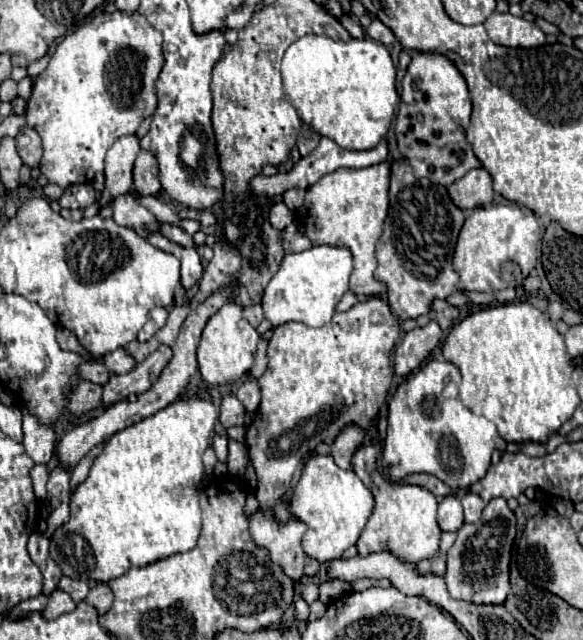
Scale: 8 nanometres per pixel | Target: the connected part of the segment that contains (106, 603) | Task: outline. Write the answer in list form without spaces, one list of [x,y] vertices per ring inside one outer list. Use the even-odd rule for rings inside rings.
[[[99,583],[97,587],[93,587],[93,589],[89,591],[89,595],[87,595],[85,601],[87,601],[89,605],[93,605],[99,615],[103,615],[103,613],[107,613],[107,609],[109,609],[111,603],[113,603],[113,593],[111,593],[111,589],[109,589],[105,583]]]

